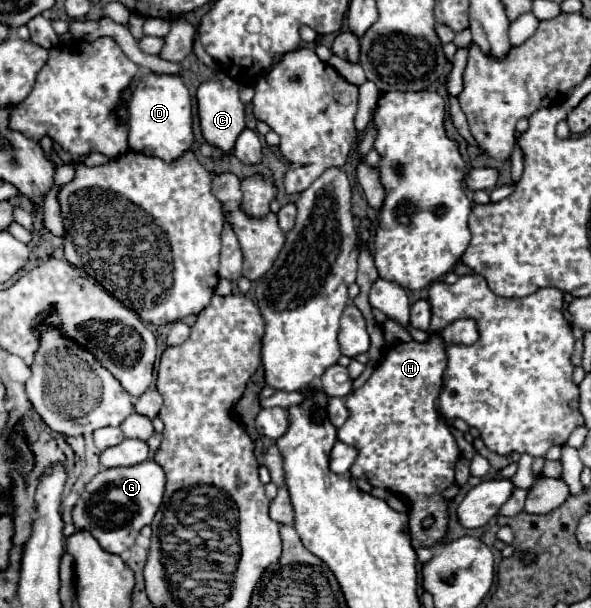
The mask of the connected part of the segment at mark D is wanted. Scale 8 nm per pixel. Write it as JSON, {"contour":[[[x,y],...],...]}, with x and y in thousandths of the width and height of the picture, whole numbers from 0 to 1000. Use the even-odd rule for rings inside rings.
{"contour":[[[240,123],[217,169],[217,238],[247,255],[264,255],[281,268],[301,265],[328,235],[325,166],[305,123]]]}

